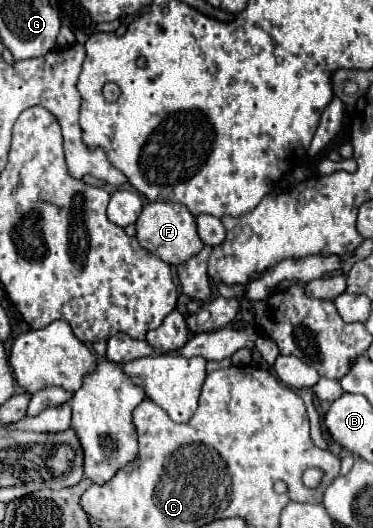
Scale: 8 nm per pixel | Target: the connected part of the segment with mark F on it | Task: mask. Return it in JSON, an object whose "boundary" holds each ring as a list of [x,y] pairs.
{"boundary":[[[148,202],[136,220],[136,238],[140,246],[148,248],[154,256],[168,264],[182,264],[202,250],[202,240],[196,232],[196,220],[184,204],[176,202]]]}

